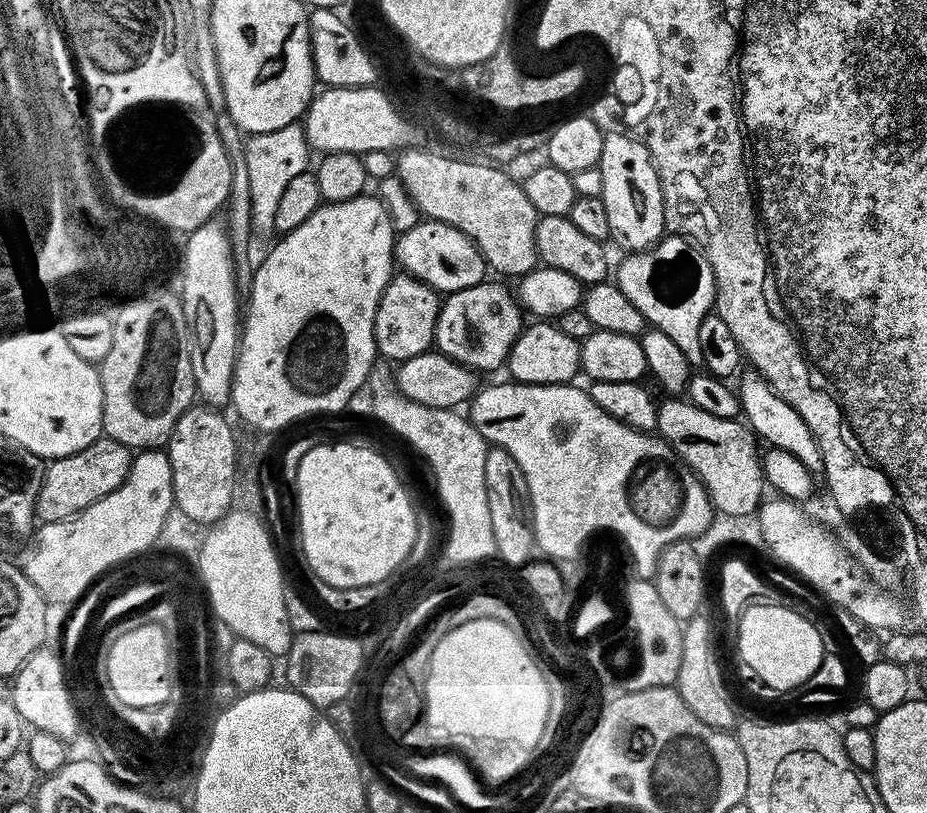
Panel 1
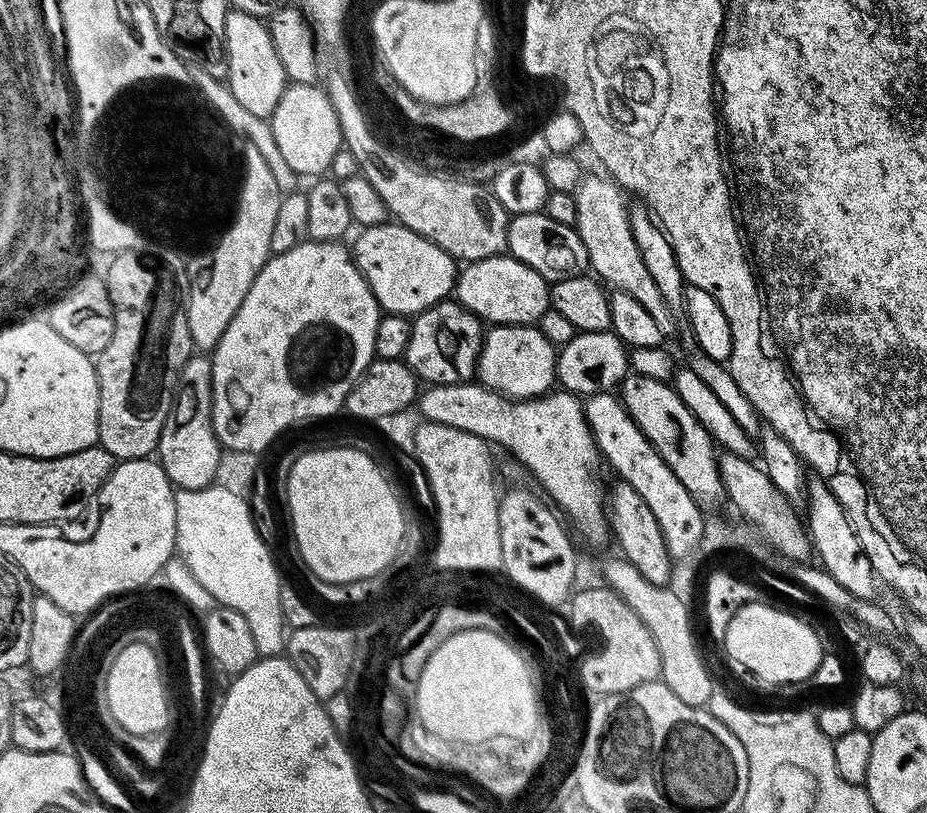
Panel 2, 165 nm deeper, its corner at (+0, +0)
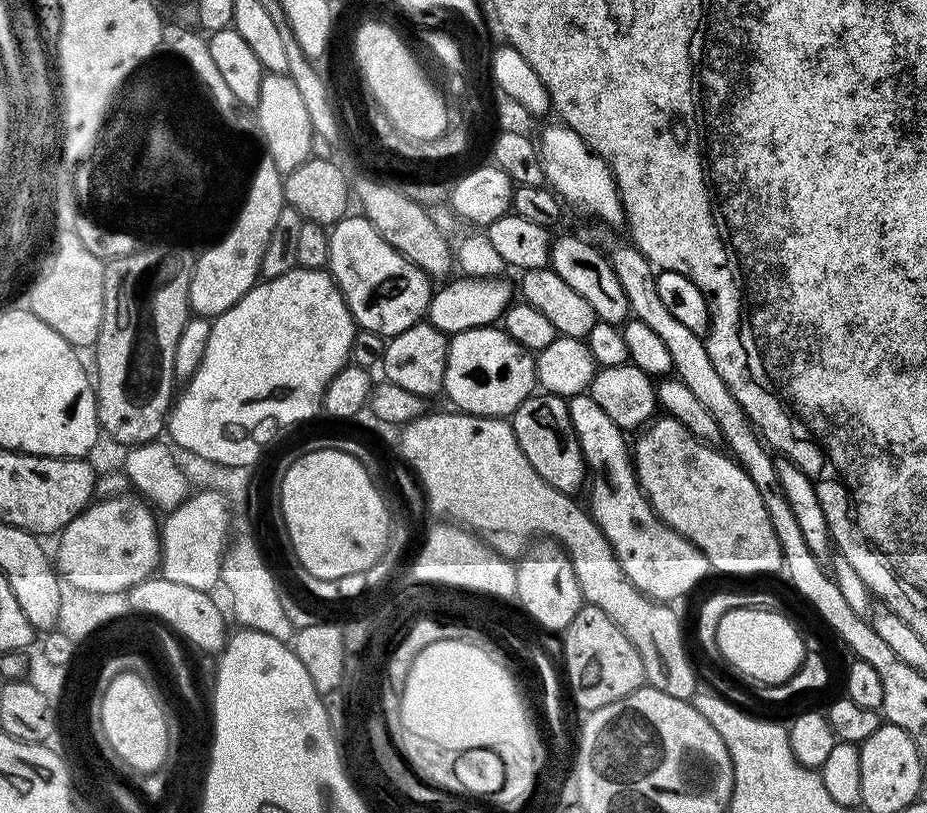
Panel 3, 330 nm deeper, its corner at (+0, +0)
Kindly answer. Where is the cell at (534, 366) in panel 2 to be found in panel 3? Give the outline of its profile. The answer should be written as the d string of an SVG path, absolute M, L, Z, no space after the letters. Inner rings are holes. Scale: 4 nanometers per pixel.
M503 327L471 328L465 332L457 332L449 339L442 392L443 395L448 395L448 400L452 403L449 405L453 409L467 412L469 416L508 418L518 410L518 406L522 406L526 397L537 391L537 388L535 355L518 346L518 342L514 342L514 338L510 338L510 334L506 334Z

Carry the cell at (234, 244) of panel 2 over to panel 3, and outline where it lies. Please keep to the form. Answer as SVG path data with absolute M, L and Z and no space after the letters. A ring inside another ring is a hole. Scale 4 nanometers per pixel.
M274 158L264 160L249 192L250 198L243 207L243 213L232 223L227 239L219 246L205 249L193 265L188 302L189 309L197 316L215 318L222 315L258 282L266 242L270 242L274 222L278 222L278 214L282 214L286 206L284 176L274 166Z

